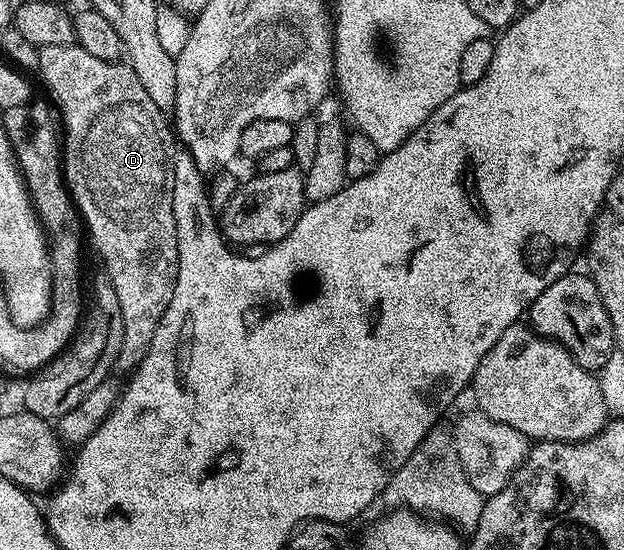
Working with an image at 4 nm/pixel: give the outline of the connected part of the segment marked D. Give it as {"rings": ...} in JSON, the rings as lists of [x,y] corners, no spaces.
{"rings":[[[71,42],[64,45],[42,46],[38,49],[37,75],[42,75],[42,84],[46,92],[51,96],[53,107],[62,115],[61,127],[64,129],[64,179],[66,187],[70,189],[70,196],[74,199],[79,213],[84,221],[88,240],[94,243],[102,264],[106,267],[105,275],[110,285],[116,290],[116,298],[120,298],[120,314],[124,314],[124,342],[120,346],[117,367],[133,370],[139,362],[148,354],[148,346],[152,342],[152,334],[156,334],[156,326],[160,326],[160,318],[164,318],[164,310],[168,310],[168,302],[172,302],[172,290],[176,290],[176,274],[178,273],[178,247],[176,246],[176,218],[172,218],[172,174],[170,162],[172,159],[171,149],[166,149],[172,140],[172,128],[168,123],[167,115],[148,98],[144,86],[140,86],[140,78],[131,70],[129,63],[115,62],[96,58],[94,52],[89,52],[85,46]]]}

